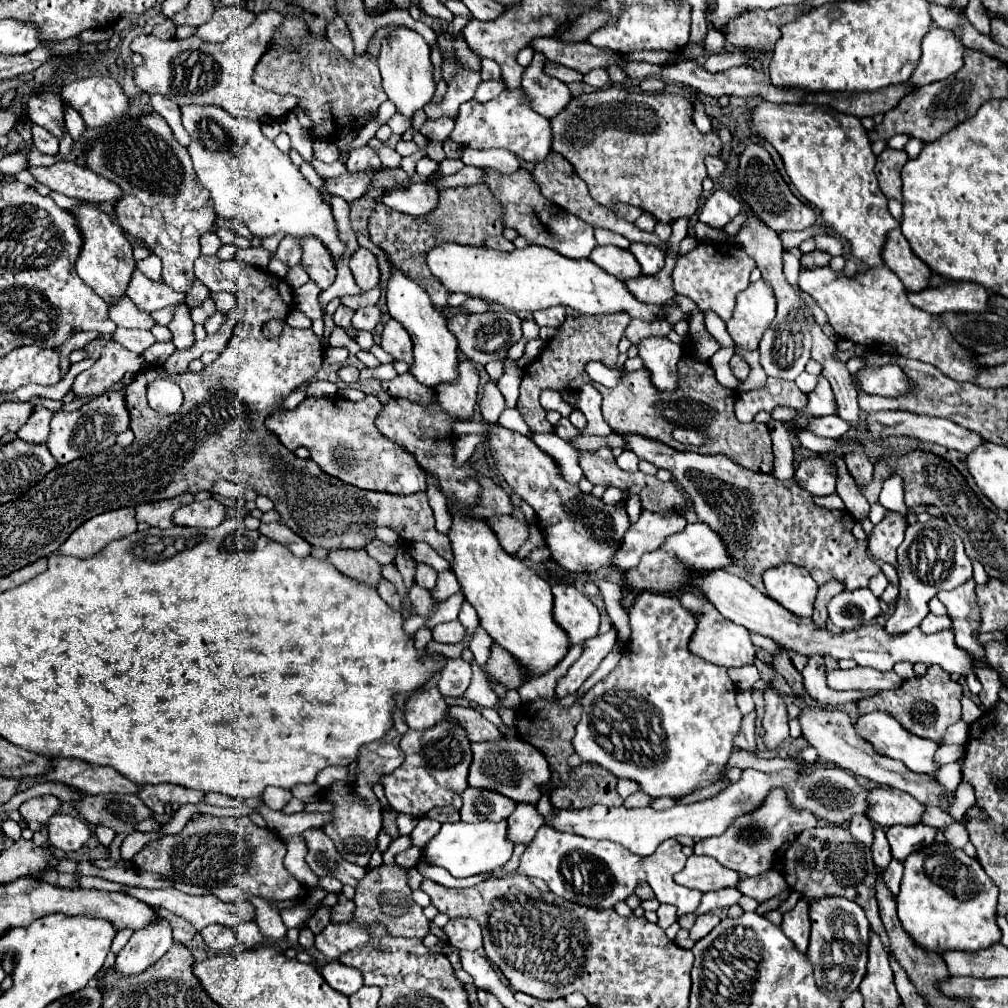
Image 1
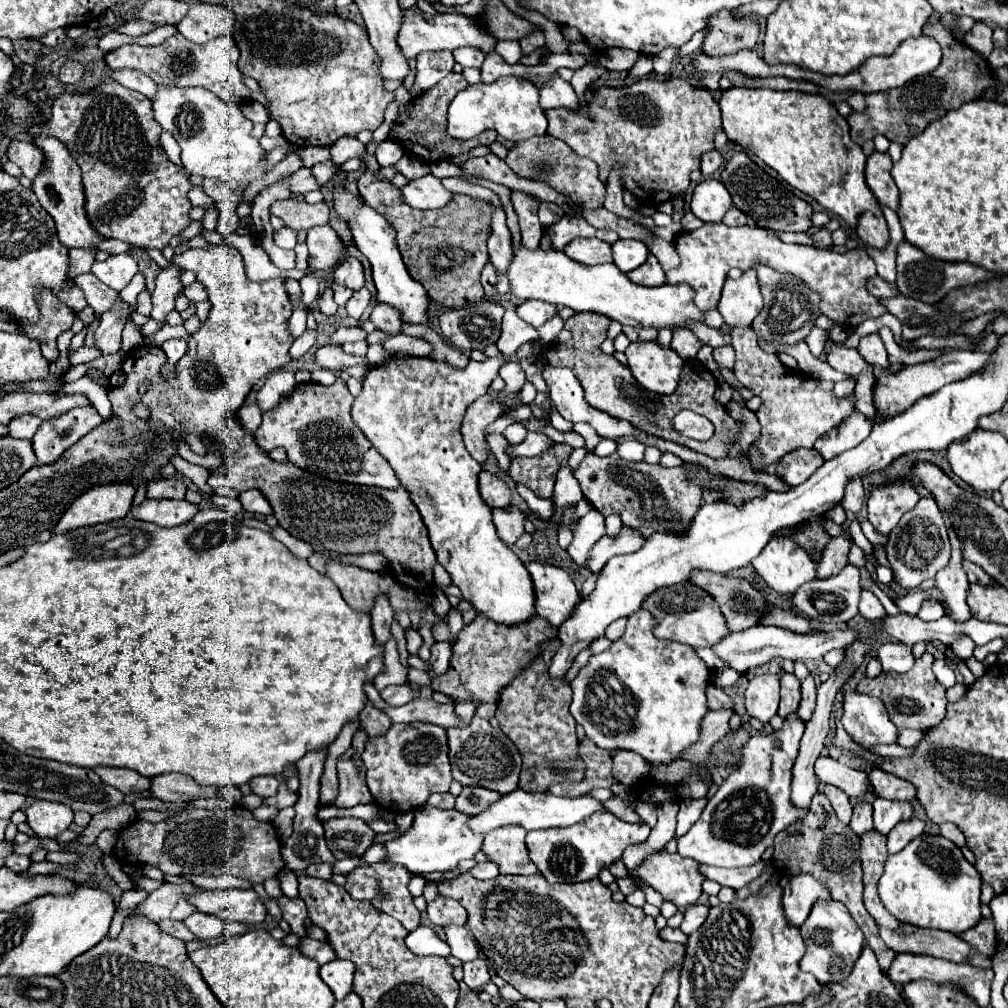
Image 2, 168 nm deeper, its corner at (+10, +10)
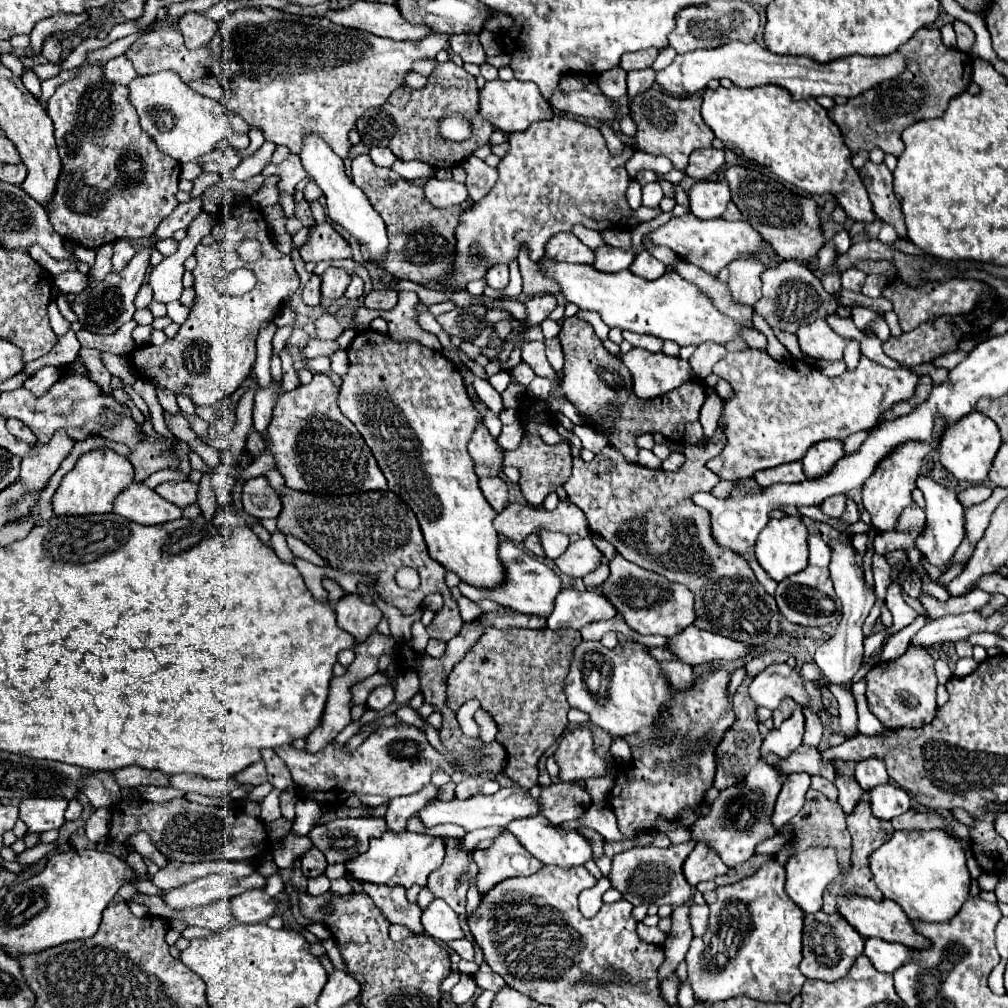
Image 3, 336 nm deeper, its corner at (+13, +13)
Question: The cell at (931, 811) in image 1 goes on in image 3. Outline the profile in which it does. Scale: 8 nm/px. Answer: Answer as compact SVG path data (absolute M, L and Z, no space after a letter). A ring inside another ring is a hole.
M868 758L868 760L862 760L860 764L856 764L854 776L856 776L858 784L860 784L864 790L872 790L874 786L890 780L890 778L886 776L884 762L882 762L882 760L876 760L876 758Z

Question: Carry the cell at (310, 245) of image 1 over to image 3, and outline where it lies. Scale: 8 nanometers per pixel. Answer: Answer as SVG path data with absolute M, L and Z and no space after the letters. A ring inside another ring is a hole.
M324 222L312 228L310 240L300 248L300 256L304 262L352 258L352 248L328 222Z

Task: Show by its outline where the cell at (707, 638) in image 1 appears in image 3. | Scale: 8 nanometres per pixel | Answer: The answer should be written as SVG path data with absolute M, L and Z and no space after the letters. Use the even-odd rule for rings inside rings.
M620 554L608 562L608 568L610 576L600 584L600 592L610 600L610 604L632 630L668 638L682 632L694 622L694 596L690 596L690 590L686 586L670 582L654 572L646 572L636 564L624 560Z

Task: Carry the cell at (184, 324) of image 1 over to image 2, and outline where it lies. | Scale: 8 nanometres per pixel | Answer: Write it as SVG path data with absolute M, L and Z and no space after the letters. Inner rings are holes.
M171 265L169 269L161 269L161 273L157 275L157 287L151 293L151 301L153 301L153 309L151 309L151 319L159 321L161 325L167 323L167 315L171 311L175 311L175 295L183 291L181 283L179 283L179 275L181 269Z

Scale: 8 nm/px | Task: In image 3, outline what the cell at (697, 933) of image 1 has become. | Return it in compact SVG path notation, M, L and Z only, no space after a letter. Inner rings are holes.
M692 904L690 906L690 922L692 922L692 928L694 928L694 936L702 936L708 928L708 906L698 906L698 904Z

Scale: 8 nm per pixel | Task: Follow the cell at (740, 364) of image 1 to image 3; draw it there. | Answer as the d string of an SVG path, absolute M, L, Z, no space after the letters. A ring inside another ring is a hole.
M700 344L688 362L698 378L706 378L722 354L726 354L726 348L720 344Z

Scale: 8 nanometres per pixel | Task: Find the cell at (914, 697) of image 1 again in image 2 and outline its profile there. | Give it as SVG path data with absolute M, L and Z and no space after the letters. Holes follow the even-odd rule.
M923 653L907 673L901 673L901 675L881 673L875 679L861 679L861 683L857 685L857 691L865 693L865 695L879 697L885 703L891 721L899 729L903 729L903 727L923 729L923 731L931 729L931 727L935 727L943 721L945 707L947 707L945 687L935 679L933 669L931 669L933 661L935 659L933 659L931 653Z

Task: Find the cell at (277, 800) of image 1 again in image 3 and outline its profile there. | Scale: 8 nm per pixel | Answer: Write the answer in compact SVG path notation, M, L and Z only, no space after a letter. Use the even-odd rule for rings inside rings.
M256 762L256 764L250 764L248 768L244 768L242 772L238 772L234 776L240 784L252 784L252 786L258 786L258 784L264 784L266 782L266 768L264 768L264 762Z

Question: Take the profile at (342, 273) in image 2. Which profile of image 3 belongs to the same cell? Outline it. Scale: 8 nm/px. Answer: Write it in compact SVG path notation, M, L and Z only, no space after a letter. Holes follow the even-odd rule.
M328 268L324 274L322 274L322 298L332 298L332 300L338 300L344 290L346 290L346 284L350 282L350 274L344 272L344 270L338 270L338 268Z

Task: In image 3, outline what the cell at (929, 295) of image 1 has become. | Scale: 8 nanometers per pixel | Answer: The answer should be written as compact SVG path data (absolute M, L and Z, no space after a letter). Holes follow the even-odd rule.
M850 268L850 270L846 270L846 272L840 274L840 284L842 284L842 288L854 290L854 292L858 292L858 290L862 288L864 280L866 280L866 274L860 272L860 270L856 270L856 268Z

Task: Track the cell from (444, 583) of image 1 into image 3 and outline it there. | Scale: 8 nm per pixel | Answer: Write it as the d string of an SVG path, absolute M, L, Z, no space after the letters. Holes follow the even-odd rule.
M500 542L498 546L498 558L502 562L504 568L504 582L498 588L478 588L478 586L470 586L466 582L460 582L458 588L462 592L462 596L478 602L478 600L494 600L506 608L518 610L522 614L536 614L536 616L548 616L552 612L554 606L554 598L558 596L558 592L562 590L562 582L560 578L548 568L544 566L536 556L526 554L526 550L514 542Z

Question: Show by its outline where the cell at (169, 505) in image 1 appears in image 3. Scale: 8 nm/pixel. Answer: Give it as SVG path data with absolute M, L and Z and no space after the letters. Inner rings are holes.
M184 480L184 482L164 482L154 488L162 498L176 504L178 508L186 508L196 502L198 498L198 484Z

